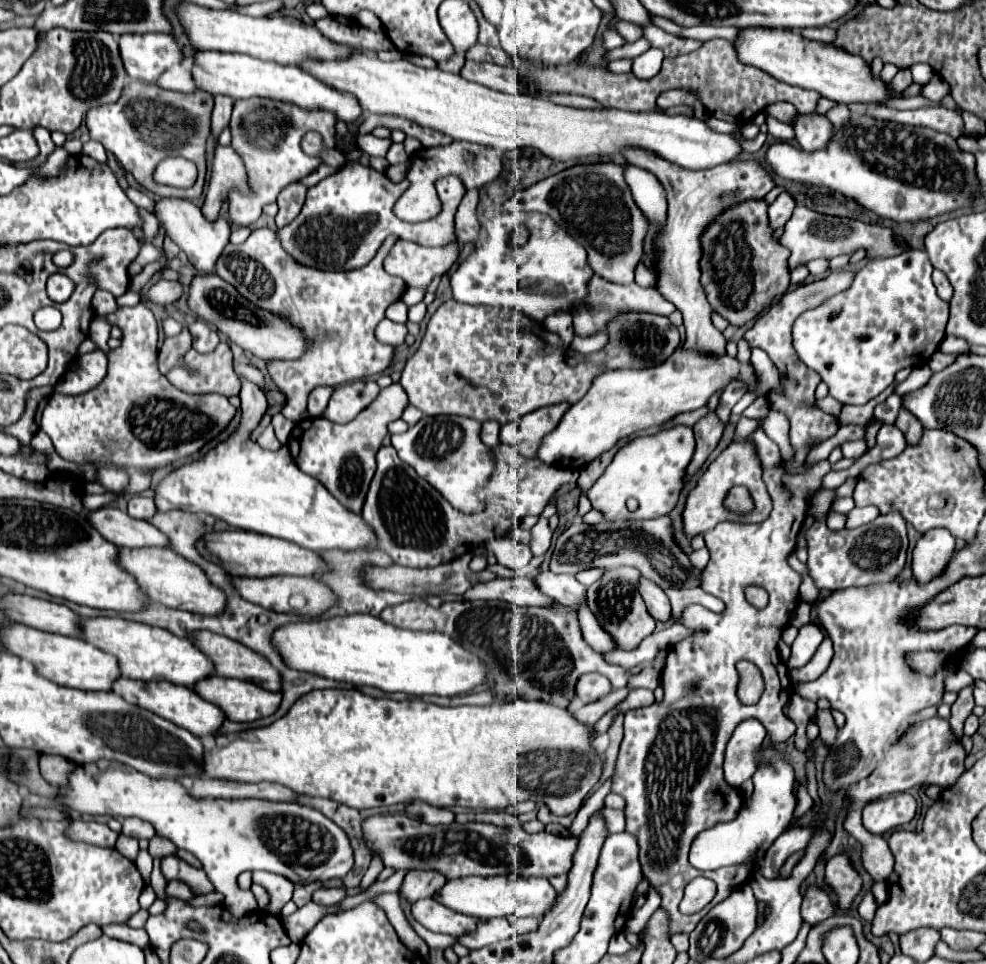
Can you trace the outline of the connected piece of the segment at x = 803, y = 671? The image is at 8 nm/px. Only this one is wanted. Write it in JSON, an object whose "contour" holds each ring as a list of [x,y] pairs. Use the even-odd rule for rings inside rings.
{"contour":[[[824,639],[822,645],[818,647],[818,651],[814,653],[814,657],[804,665],[804,667],[798,667],[798,669],[788,669],[788,675],[792,679],[792,683],[804,683],[804,681],[814,681],[818,679],[830,665],[832,661],[832,641]]]}

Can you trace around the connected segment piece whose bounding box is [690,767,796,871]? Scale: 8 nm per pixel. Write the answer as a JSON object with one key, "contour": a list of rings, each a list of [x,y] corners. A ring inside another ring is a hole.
{"contour":[[[764,767],[756,771],[754,779],[754,795],[744,803],[740,815],[726,823],[716,823],[716,827],[710,827],[692,843],[690,849],[690,865],[700,871],[714,871],[728,865],[740,865],[748,861],[750,857],[764,857],[764,853],[770,849],[774,839],[784,831],[784,827],[790,823],[792,813],[796,809],[796,797],[794,797],[794,773],[770,773]]]}

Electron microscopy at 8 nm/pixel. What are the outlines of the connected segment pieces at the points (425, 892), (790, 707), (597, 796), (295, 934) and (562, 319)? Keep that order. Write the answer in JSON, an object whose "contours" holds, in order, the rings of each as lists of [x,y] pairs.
{"contours":[[[[434,869],[430,871],[410,871],[400,887],[400,891],[406,895],[406,899],[410,903],[414,903],[414,899],[422,899],[422,897],[430,897],[440,885],[446,883],[446,877]]],[[[792,695],[790,701],[788,701],[788,705],[786,705],[786,715],[796,725],[796,735],[794,737],[796,737],[796,747],[800,751],[806,751],[808,745],[810,745],[810,741],[806,737],[806,725],[814,717],[814,711],[816,711],[816,703],[804,701],[798,695]]],[[[613,777],[609,778],[586,799],[584,805],[578,811],[573,823],[568,828],[574,836],[580,835],[580,833],[582,833],[586,828],[586,825],[593,813],[604,806],[604,799],[611,792],[612,780]]],[[[306,903],[304,907],[296,909],[296,913],[288,915],[288,917],[280,917],[282,925],[286,927],[286,933],[288,937],[292,939],[292,943],[302,943],[302,939],[306,937],[306,933],[326,915],[336,915],[340,913],[340,903],[338,905],[328,905],[328,907],[322,907],[322,905],[316,905],[316,903]]],[[[558,311],[554,315],[548,315],[544,319],[544,327],[552,333],[558,333],[564,341],[564,345],[572,343],[574,337],[574,327],[572,327],[572,315],[568,311]]]]}

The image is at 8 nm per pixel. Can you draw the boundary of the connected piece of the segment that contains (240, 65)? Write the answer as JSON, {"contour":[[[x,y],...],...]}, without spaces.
{"contour":[[[196,51],[194,53],[194,67],[192,79],[200,91],[212,95],[228,95],[232,99],[248,99],[248,97],[268,97],[296,103],[304,109],[326,109],[334,111],[340,121],[354,121],[358,119],[360,105],[354,97],[342,91],[332,91],[332,87],[312,79],[304,71],[294,65],[280,65],[272,61],[262,61],[256,57],[240,55],[240,53],[220,53],[220,51]]]}

